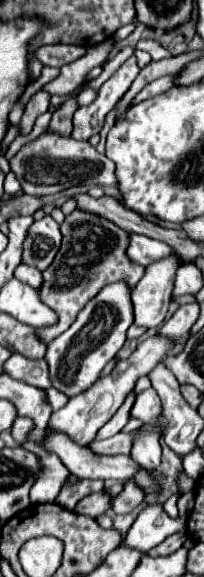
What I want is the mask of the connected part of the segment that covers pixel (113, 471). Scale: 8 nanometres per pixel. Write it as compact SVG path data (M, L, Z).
M45 433L43 445L59 455L69 473L81 479L129 481L141 469L141 465L137 465L129 455L97 457L87 447L73 445L73 441L69 441L69 437L65 437L63 433Z

